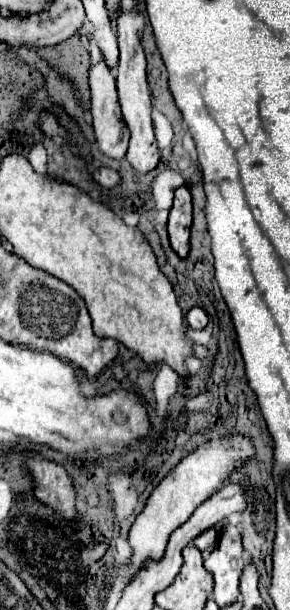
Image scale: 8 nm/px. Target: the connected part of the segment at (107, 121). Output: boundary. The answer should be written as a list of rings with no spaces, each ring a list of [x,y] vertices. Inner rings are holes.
[[[101,58],[89,70],[91,84],[91,114],[97,146],[105,156],[121,160],[129,142],[129,128],[121,116],[121,106],[115,88],[115,74]]]

